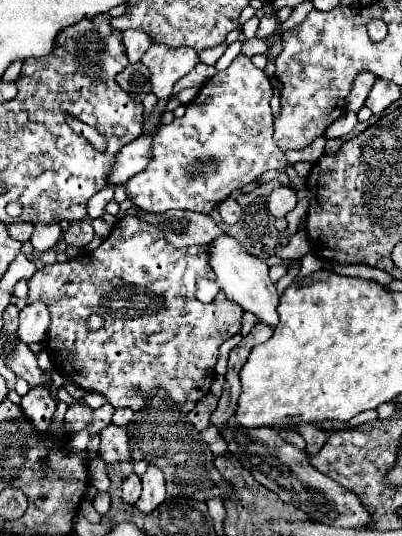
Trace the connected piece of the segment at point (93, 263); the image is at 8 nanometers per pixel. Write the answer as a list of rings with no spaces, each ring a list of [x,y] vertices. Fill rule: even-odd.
[[[133,215],[119,219],[109,237],[87,255],[71,259],[67,263],[45,265],[29,279],[29,301],[43,301],[51,313],[51,325],[47,331],[47,347],[55,355],[55,367],[63,371],[67,379],[85,391],[97,391],[107,397],[113,407],[143,409],[145,399],[135,393],[135,387],[143,391],[155,391],[155,387],[167,387],[171,399],[179,403],[179,411],[189,413],[215,379],[215,363],[219,345],[239,333],[243,309],[219,295],[209,304],[197,301],[197,279],[215,279],[207,259],[207,247],[175,249],[157,235],[155,227],[143,223]],[[97,313],[105,319],[105,325],[91,333],[85,327],[85,319]]]

